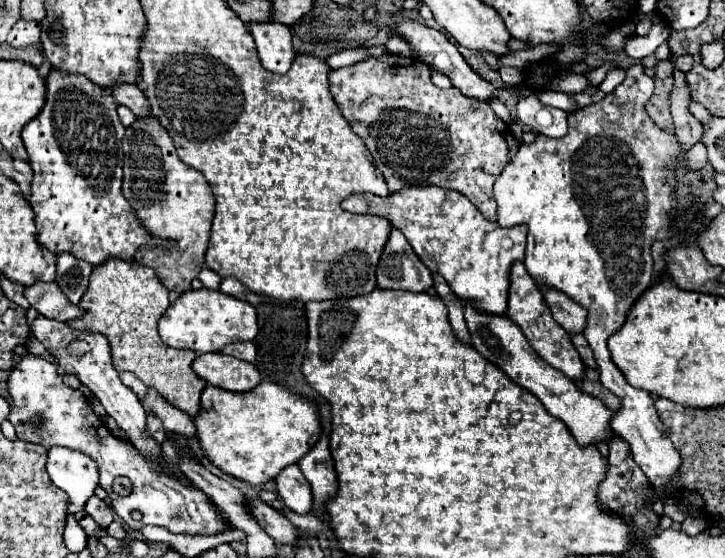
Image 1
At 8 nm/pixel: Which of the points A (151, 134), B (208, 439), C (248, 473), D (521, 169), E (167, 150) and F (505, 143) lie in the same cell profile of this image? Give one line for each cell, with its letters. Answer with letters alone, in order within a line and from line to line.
A E
B C
D
F

